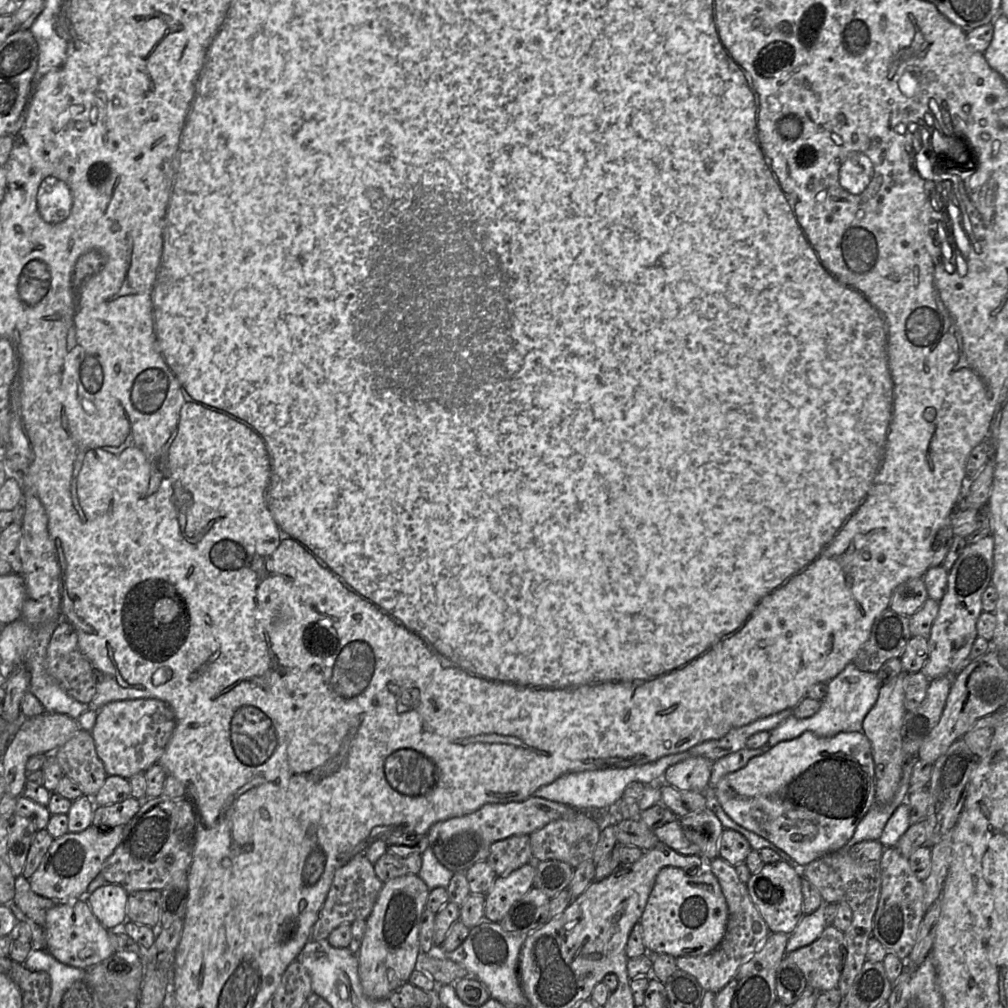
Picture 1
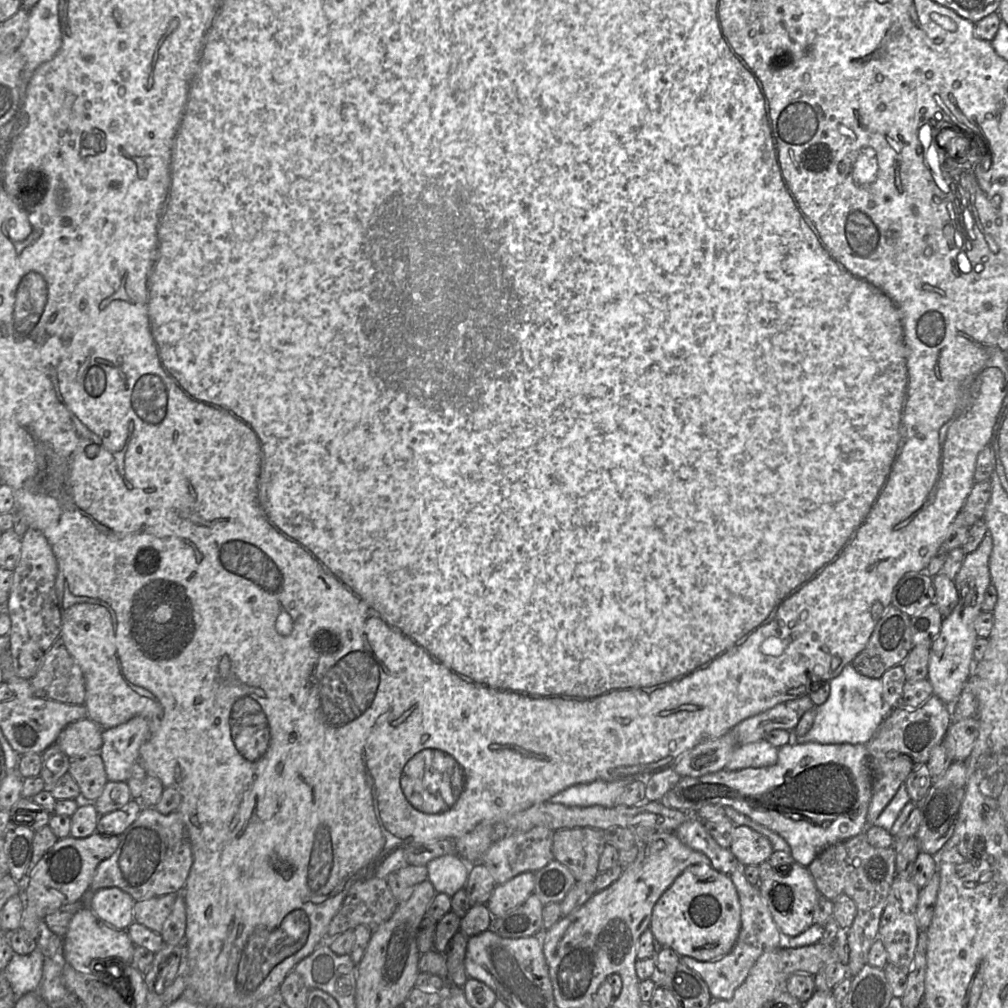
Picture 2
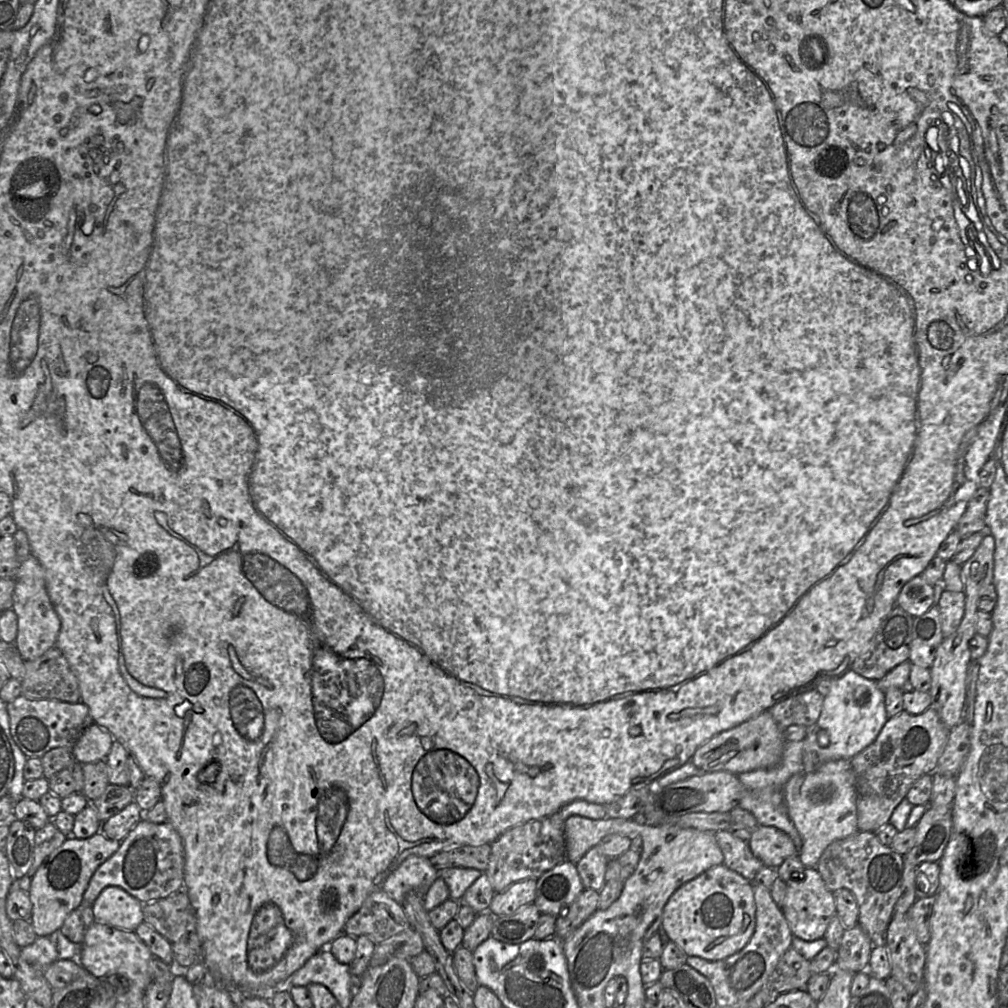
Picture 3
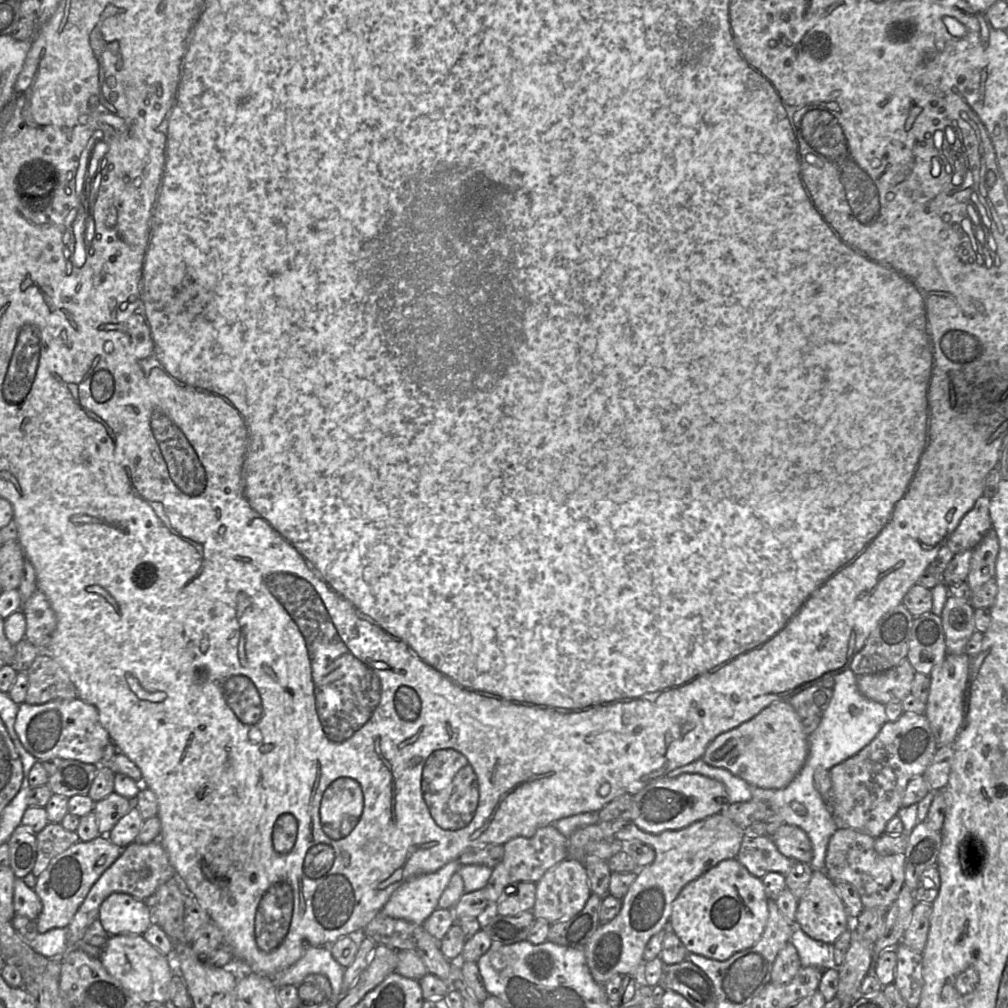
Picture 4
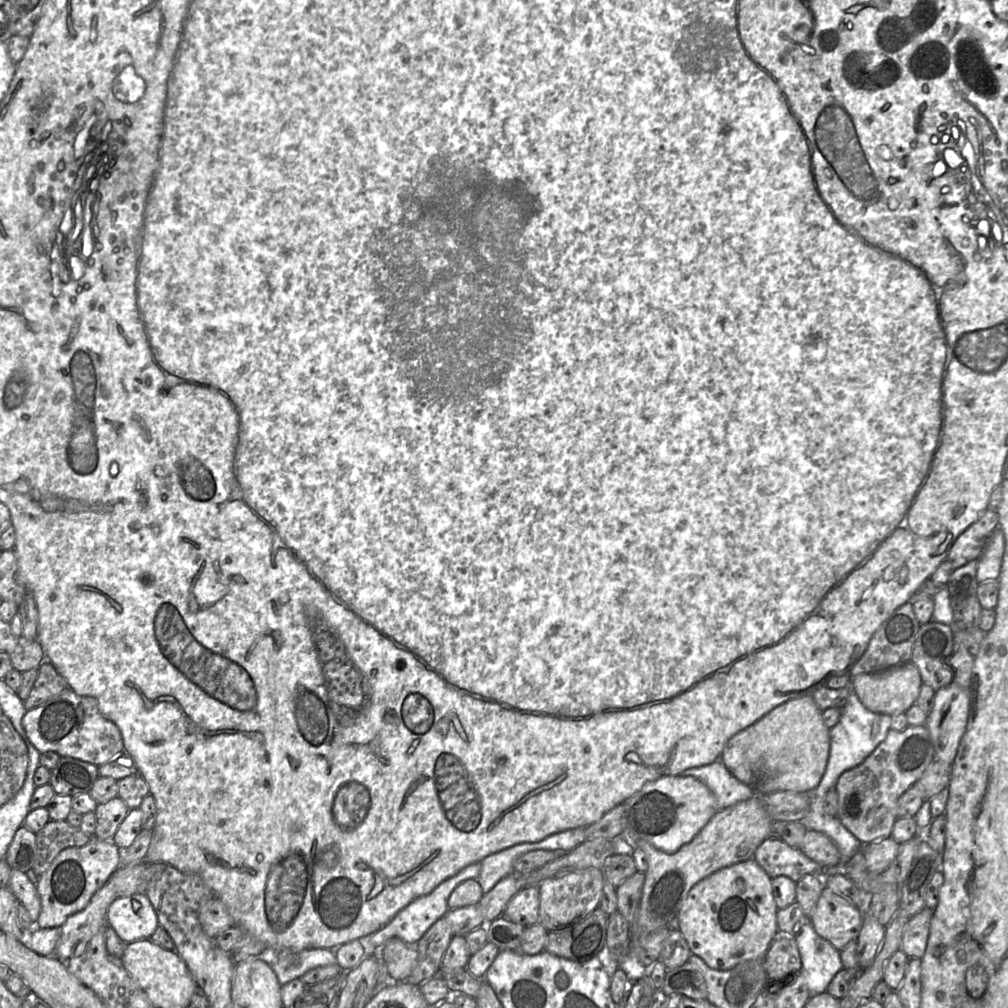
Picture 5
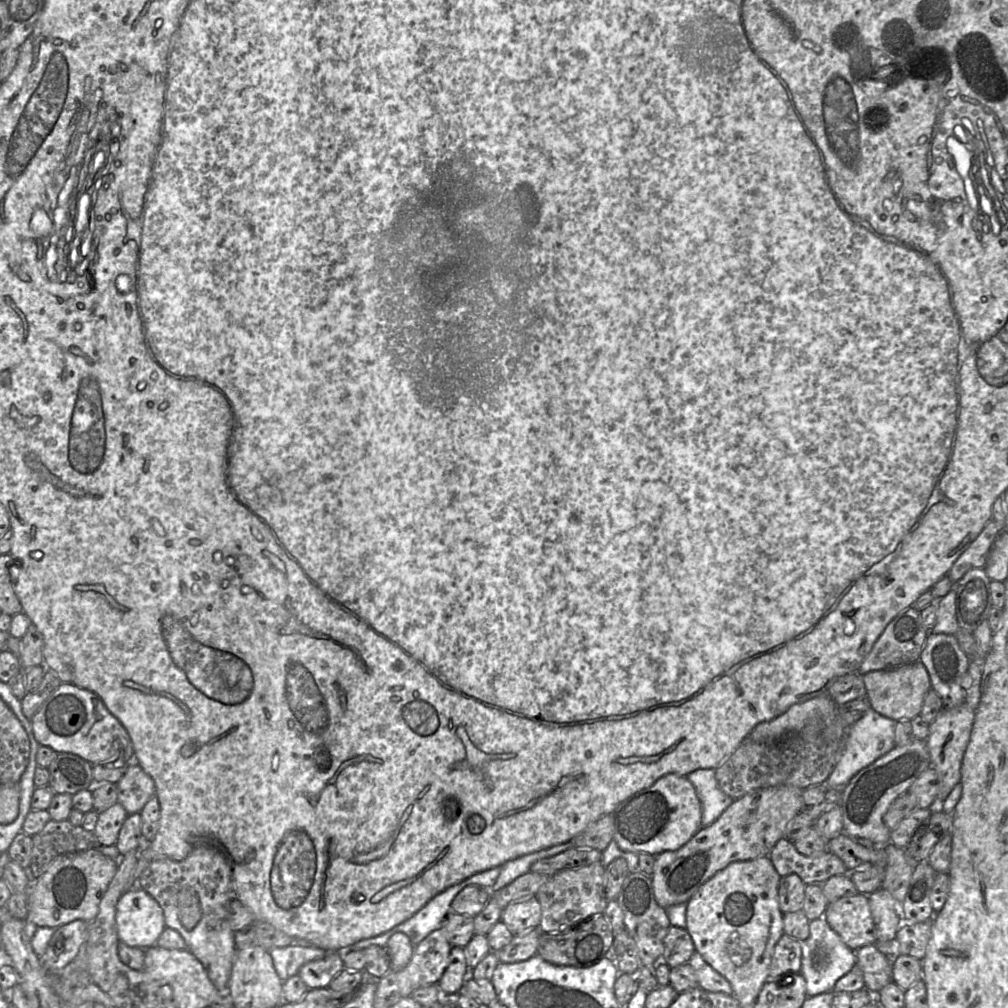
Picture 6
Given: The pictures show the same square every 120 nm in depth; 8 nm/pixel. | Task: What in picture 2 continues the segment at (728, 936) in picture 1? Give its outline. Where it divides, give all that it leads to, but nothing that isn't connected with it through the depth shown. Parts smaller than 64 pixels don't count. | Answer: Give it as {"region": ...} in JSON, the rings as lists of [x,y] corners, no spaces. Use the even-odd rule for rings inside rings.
{"region":[[[739,864],[729,874],[741,905],[741,928],[732,950],[724,957],[715,961],[698,961],[689,956],[680,956],[680,963],[697,972],[706,982],[711,997],[714,1000],[730,1000],[735,990],[745,981],[750,969],[763,953],[784,947],[784,936],[774,922],[758,887],[751,885],[747,881],[743,873],[744,866]]]}

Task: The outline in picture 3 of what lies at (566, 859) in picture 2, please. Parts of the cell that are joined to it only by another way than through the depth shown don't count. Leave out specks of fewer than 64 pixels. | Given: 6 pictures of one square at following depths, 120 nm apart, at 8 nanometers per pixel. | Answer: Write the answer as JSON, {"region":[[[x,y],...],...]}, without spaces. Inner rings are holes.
{"region":[[[598,845],[592,847],[576,863],[576,868],[585,889],[600,891],[605,884],[605,872],[608,858]]]}

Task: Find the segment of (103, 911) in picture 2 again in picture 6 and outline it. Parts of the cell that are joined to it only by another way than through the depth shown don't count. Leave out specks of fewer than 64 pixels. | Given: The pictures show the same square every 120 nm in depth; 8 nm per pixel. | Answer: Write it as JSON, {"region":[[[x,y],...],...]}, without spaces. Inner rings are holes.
{"region":[[[140,887],[122,894],[117,903],[115,920],[119,941],[142,949],[157,945],[166,927],[163,909]]]}

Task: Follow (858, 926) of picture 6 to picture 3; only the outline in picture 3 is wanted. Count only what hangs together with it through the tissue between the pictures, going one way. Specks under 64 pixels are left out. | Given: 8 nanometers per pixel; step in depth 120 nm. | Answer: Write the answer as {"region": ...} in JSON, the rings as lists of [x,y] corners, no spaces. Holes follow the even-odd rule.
{"region":[[[805,868],[804,878],[786,883],[786,895],[781,911],[793,936],[805,941],[823,938],[830,919],[836,914],[834,893],[830,891],[815,868]]]}

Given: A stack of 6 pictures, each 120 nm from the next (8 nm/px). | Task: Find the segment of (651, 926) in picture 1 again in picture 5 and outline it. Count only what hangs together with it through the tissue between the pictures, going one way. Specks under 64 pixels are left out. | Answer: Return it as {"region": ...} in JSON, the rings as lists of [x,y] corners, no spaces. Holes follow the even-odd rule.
{"region":[[[753,859],[724,867],[695,884],[684,899],[678,913],[679,931],[691,954],[700,957],[710,968],[726,971],[748,960],[764,959],[778,933],[777,905],[772,879]]]}

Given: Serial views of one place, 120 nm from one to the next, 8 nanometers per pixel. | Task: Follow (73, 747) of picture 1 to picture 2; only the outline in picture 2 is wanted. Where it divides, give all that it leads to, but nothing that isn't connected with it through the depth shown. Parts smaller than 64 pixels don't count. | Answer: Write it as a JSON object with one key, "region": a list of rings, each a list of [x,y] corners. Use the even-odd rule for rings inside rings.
{"region":[[[100,753],[70,758],[68,772],[79,785],[84,802],[94,803],[108,782]]]}

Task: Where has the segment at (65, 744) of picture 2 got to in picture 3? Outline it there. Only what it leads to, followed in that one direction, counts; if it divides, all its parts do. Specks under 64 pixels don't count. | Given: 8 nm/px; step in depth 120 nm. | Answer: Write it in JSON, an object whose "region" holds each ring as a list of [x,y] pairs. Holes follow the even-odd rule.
{"region":[[[95,722],[80,735],[71,749],[74,759],[82,764],[106,759],[114,738]]]}

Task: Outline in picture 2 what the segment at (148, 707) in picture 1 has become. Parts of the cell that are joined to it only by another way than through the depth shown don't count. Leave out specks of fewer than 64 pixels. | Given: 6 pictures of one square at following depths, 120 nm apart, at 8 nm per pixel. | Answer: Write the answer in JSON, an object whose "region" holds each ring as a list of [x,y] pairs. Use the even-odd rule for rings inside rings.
{"region":[[[140,716],[103,729],[100,755],[108,781],[127,782],[132,765],[139,761],[139,749],[149,735],[149,722]]]}

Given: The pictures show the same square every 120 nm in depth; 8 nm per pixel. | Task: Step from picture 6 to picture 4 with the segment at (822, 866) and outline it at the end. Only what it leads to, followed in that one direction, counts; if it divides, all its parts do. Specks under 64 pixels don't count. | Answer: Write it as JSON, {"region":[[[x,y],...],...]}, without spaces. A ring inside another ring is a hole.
{"region":[[[745,833],[743,837],[736,859],[745,866],[753,876],[760,879],[770,872],[786,875],[790,871],[792,865],[795,862],[799,862],[781,854],[772,838],[765,836],[754,837],[747,835],[747,833]]]}

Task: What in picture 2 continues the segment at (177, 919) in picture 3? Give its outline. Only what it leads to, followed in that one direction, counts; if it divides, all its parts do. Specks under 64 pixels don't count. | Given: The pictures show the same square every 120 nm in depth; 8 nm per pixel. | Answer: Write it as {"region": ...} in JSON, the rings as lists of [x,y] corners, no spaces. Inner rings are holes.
{"region":[[[166,894],[136,901],[134,904],[134,921],[161,934],[164,922],[172,911],[176,895]]]}

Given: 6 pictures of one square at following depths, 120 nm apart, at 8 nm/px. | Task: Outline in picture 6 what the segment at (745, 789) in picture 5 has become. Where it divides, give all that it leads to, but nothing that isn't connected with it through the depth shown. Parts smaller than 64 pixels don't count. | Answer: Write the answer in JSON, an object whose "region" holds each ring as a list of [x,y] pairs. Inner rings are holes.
{"region":[[[697,769],[686,778],[694,785],[702,805],[701,826],[707,827],[733,803],[733,799],[719,787],[715,769]]]}

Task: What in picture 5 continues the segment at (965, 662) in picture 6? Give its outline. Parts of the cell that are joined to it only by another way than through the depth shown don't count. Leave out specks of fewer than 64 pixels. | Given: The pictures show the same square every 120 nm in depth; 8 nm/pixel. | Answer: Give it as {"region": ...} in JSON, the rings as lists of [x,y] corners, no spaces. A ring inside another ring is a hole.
{"region":[[[935,621],[920,625],[910,661],[918,668],[922,682],[931,686],[935,692],[954,680],[954,671],[950,664],[953,644],[953,631],[950,625]]]}

